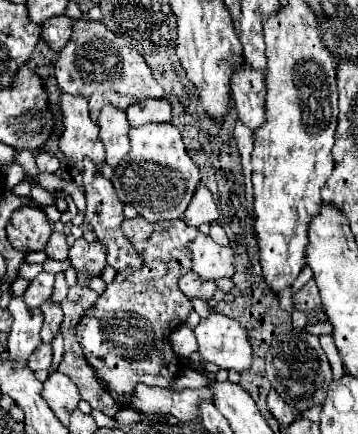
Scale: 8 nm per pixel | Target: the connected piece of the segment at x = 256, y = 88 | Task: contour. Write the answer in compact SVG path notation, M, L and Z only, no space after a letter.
M246 64L242 66L242 70L234 72L232 80L232 98L234 98L234 106L238 110L238 120L256 130L258 126L262 126L262 122L266 122L266 82L264 82L264 74L250 70Z

